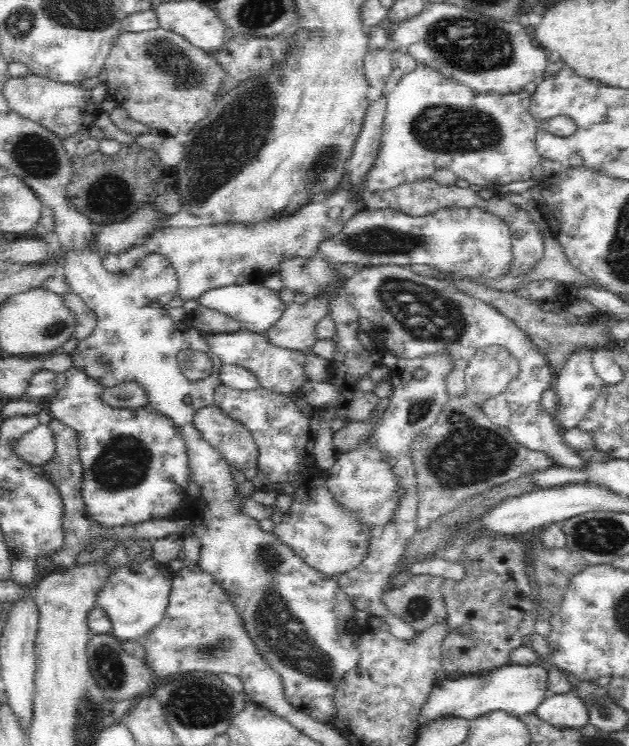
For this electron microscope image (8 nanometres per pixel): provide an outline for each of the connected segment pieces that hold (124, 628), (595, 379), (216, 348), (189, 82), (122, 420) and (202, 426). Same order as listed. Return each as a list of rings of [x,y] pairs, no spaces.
[[[153,558],[120,568],[110,576],[106,587],[99,592],[97,606],[111,619],[111,636],[122,641],[134,641],[151,632],[164,619],[175,576],[166,564]]]
[[[590,347],[575,348],[572,354],[566,357],[565,365],[559,370],[558,381],[556,382],[556,388],[554,388],[555,394],[558,397],[557,412],[554,416],[556,422],[562,424],[564,428],[576,427],[578,421],[587,412],[592,399],[597,394],[600,394],[600,390],[604,388],[604,382],[600,380],[592,366],[593,351]]]
[[[240,330],[232,334],[206,334],[205,335],[210,352],[214,356],[218,356],[222,365],[236,365],[245,368],[253,373],[257,380],[258,387],[272,393],[292,395],[298,394],[309,381],[304,372],[305,351],[295,351],[288,348],[282,348],[274,343],[270,343],[270,339],[266,335],[254,334],[248,330]]]
[[[155,28],[154,30],[147,30],[146,32],[126,32],[121,31],[116,40],[116,44],[110,50],[106,64],[104,66],[104,71],[107,76],[106,86],[108,97],[111,97],[118,107],[124,108],[131,120],[136,120],[149,128],[156,128],[159,130],[160,135],[167,137],[176,137],[178,134],[187,134],[208,114],[208,104],[214,102],[214,96],[217,96],[216,92],[220,88],[220,83],[222,82],[224,71],[215,63],[211,61],[210,53],[200,50],[190,43],[186,42],[180,35],[174,34],[172,31],[164,30],[163,28]]]
[[[74,367],[66,370],[65,376],[66,386],[56,391],[56,396],[50,404],[50,412],[51,418],[59,420],[79,434],[79,457],[84,471],[81,493],[88,517],[98,521],[102,527],[117,527],[144,520],[168,517],[175,519],[177,516],[184,516],[184,510],[179,506],[188,506],[190,502],[186,494],[189,483],[187,450],[174,423],[149,406],[136,409],[106,406],[100,398],[104,387]]]
[[[212,404],[196,412],[194,425],[196,425],[196,429],[202,433],[204,440],[208,441],[212,447],[219,451],[222,458],[224,458],[232,468],[243,473],[244,470],[257,470],[258,456],[260,456],[258,445],[244,423],[232,419],[232,417],[224,414],[219,406]]]

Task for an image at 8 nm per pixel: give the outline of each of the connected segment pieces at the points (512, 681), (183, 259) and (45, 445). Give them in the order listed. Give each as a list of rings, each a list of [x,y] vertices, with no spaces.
[[[540,663],[533,666],[506,665],[484,675],[472,677],[442,677],[432,687],[426,704],[420,710],[418,728],[442,717],[458,716],[468,721],[494,711],[504,711],[516,717],[532,714],[550,696],[548,669]]]
[[[340,188],[334,193],[330,193],[322,202],[303,205],[302,210],[288,218],[270,219],[254,225],[206,224],[198,227],[160,225],[152,229],[151,233],[144,237],[144,242],[140,242],[138,246],[134,246],[126,252],[118,252],[118,254],[106,252],[103,254],[102,263],[112,273],[127,273],[131,266],[134,266],[136,260],[144,254],[156,253],[166,256],[175,268],[178,279],[174,296],[166,303],[159,303],[160,308],[166,311],[169,308],[178,308],[188,300],[196,300],[208,290],[242,283],[254,283],[256,274],[278,271],[288,258],[308,260],[317,257],[320,254],[320,246],[332,236],[340,234],[345,222],[348,222],[348,219],[352,218],[354,214],[358,214],[355,212],[355,195],[351,194],[349,190]]]
[[[38,423],[13,442],[13,453],[26,464],[38,467],[50,460],[54,450],[53,436],[48,425]]]

